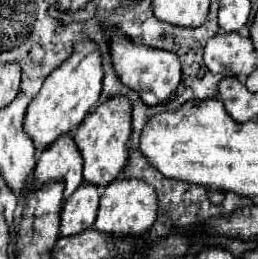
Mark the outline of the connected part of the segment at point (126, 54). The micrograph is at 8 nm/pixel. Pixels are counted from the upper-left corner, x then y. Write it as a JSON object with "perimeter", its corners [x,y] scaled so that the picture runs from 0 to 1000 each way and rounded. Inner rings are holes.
{"perimeter":[[[442,135],[434,151],[442,151],[426,166],[434,243],[442,243],[442,266],[450,266],[457,297],[473,305],[473,320],[512,336],[574,413],[643,398],[667,375],[667,359],[682,351],[690,320],[705,313],[690,220],[674,220],[674,205],[659,205],[659,197],[527,174],[527,166],[496,158],[496,143],[481,143],[481,135],[457,135],[457,143]]]}

